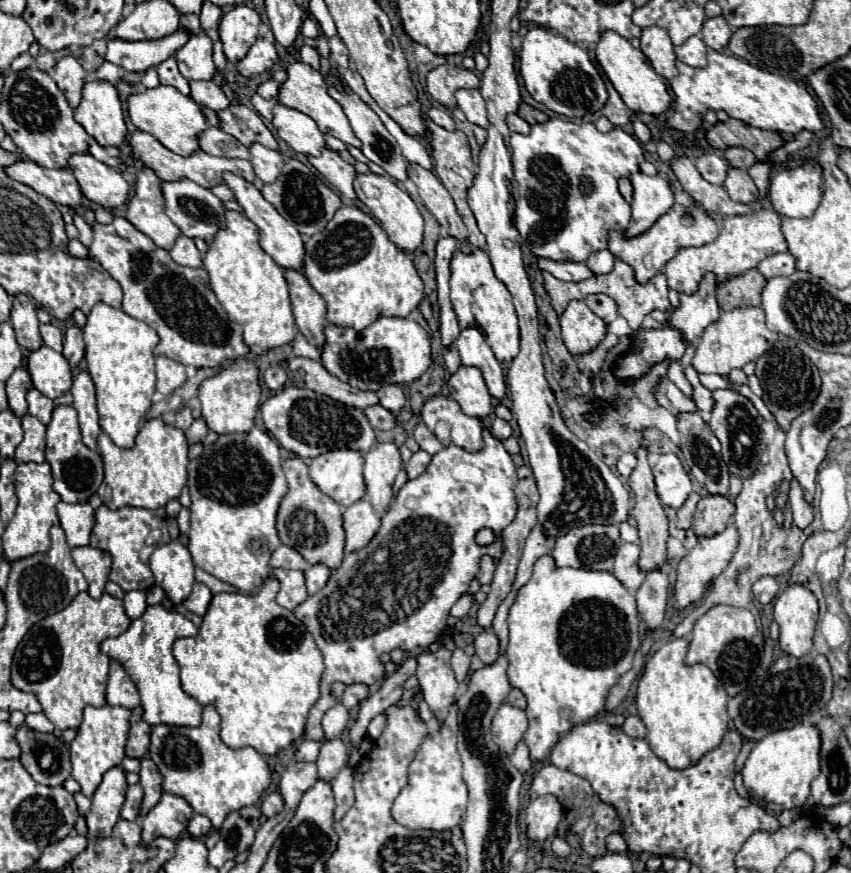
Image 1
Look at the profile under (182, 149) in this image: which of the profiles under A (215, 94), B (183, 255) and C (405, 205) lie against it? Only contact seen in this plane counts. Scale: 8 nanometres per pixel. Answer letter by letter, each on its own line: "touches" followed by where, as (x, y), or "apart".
A: touches (195, 101)
B: apart
C: apart

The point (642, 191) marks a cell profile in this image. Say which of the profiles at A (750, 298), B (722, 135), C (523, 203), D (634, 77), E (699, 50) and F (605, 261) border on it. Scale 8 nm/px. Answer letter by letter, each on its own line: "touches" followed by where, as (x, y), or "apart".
A: apart
B: apart
C: touches (630, 218)
D: apart
E: apart
F: apart

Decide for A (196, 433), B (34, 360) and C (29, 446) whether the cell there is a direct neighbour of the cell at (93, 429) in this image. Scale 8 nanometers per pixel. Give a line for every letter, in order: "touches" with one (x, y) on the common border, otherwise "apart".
A: apart
B: touches (71, 382)
C: apart

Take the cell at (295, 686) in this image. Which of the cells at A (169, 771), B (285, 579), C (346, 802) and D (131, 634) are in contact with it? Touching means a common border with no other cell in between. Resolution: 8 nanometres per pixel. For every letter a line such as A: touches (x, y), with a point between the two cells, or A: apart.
A: touches (222, 738)
B: touches (276, 594)
C: apart
D: touches (179, 668)

